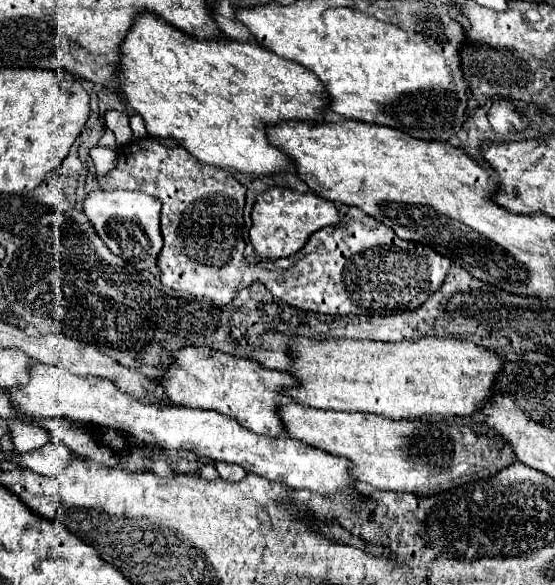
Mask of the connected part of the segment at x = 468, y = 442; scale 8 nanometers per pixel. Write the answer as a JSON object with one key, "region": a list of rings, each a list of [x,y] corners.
{"region":[[[285,399],[279,407],[279,415],[285,423],[287,435],[293,439],[299,439],[307,445],[313,445],[321,451],[327,451],[331,455],[347,457],[353,461],[351,475],[371,485],[373,489],[385,489],[385,491],[405,491],[405,493],[417,493],[421,497],[433,495],[445,490],[462,487],[469,483],[472,477],[489,477],[495,475],[495,471],[501,471],[509,467],[513,459],[513,447],[501,439],[491,427],[485,427],[481,419],[475,417],[433,417],[429,421],[413,419],[413,421],[393,421],[385,419],[373,413],[339,413],[339,411],[323,411],[313,407],[303,407],[301,403],[293,399]]]}

